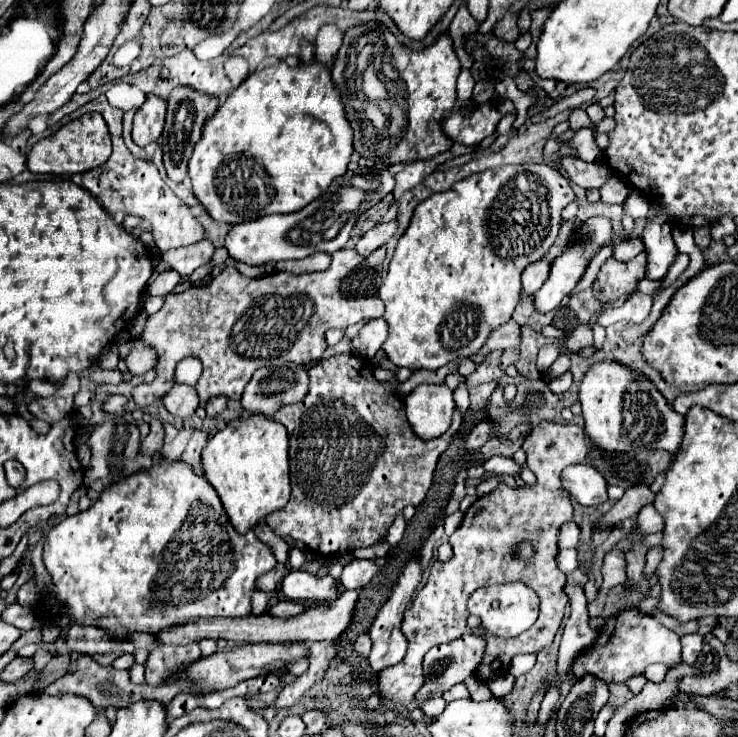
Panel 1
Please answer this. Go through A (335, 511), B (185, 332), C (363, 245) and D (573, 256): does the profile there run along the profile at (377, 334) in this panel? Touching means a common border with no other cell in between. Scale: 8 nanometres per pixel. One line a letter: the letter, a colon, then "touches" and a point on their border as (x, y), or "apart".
A: touches (360, 356)
B: touches (374, 318)
C: apart
D: apart

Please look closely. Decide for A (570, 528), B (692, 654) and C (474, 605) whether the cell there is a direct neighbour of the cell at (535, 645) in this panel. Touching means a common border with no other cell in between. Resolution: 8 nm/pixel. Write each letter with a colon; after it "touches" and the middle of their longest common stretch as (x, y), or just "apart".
A: touches (559, 532)
B: apart
C: touches (506, 583)

